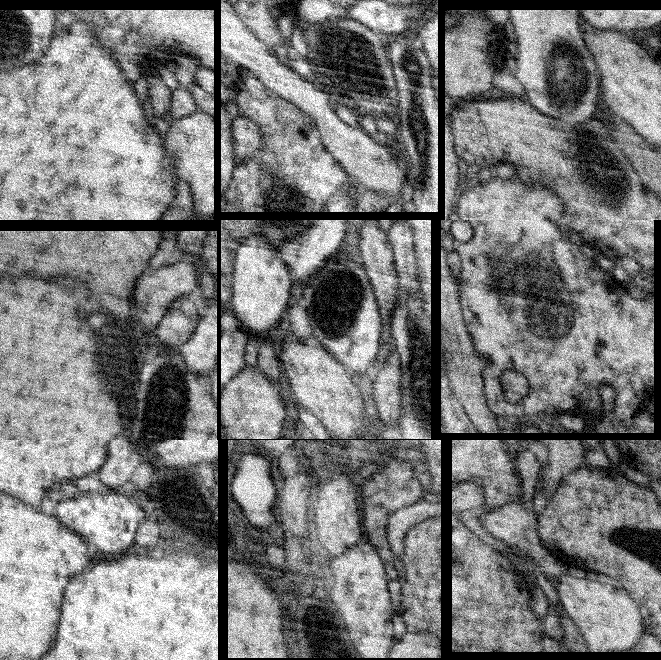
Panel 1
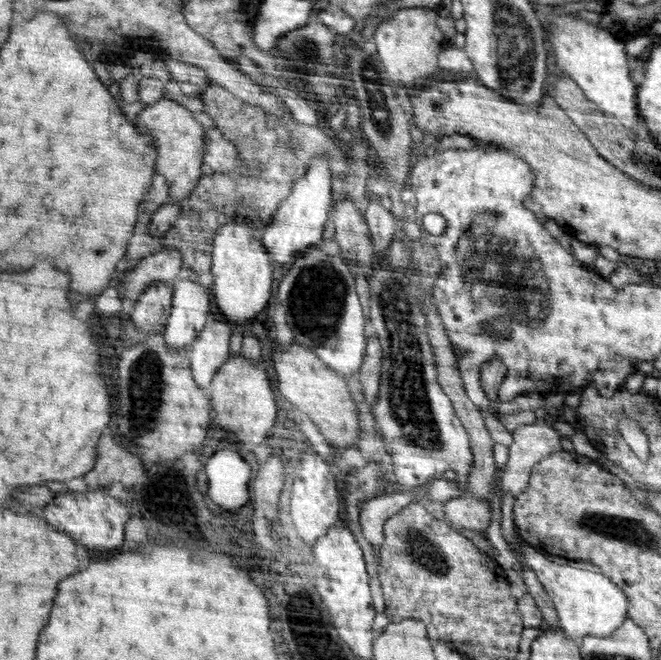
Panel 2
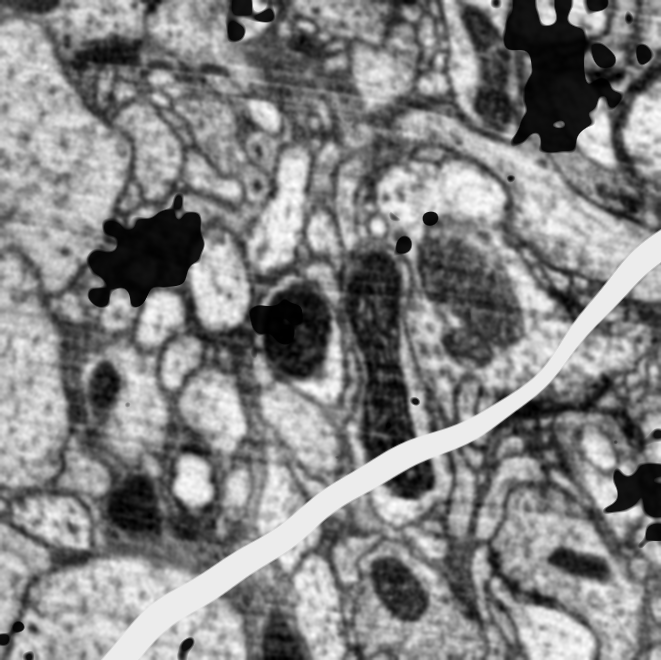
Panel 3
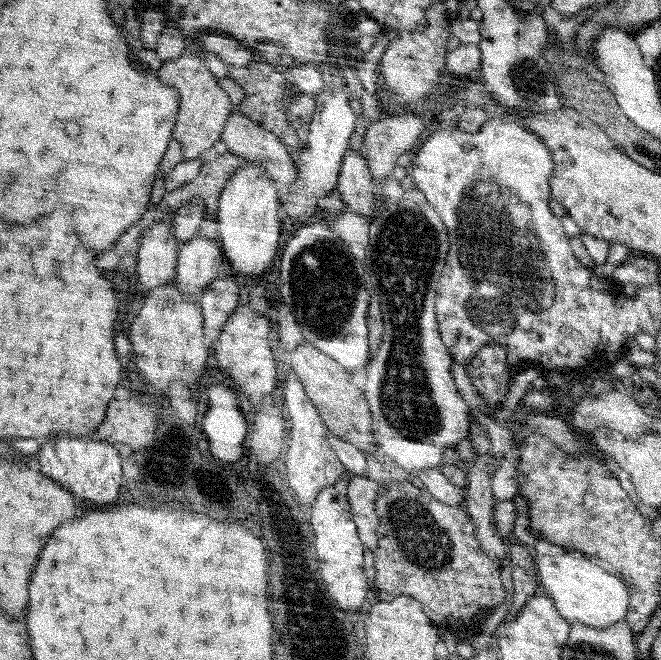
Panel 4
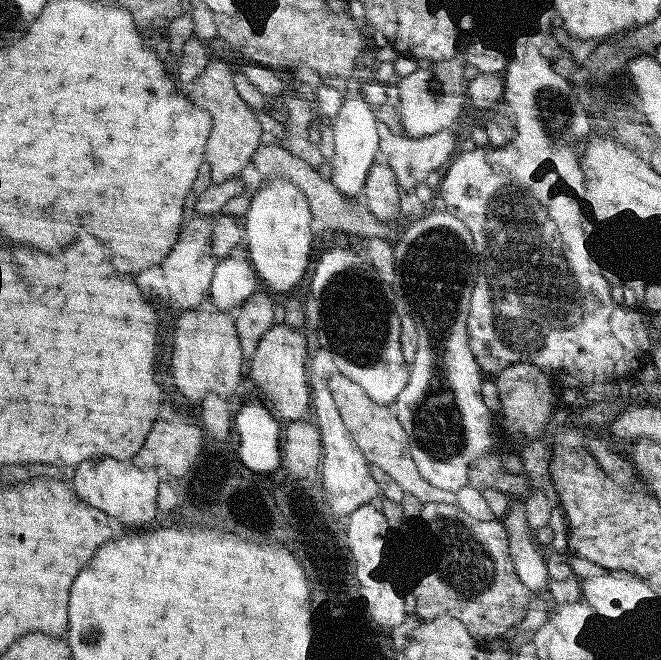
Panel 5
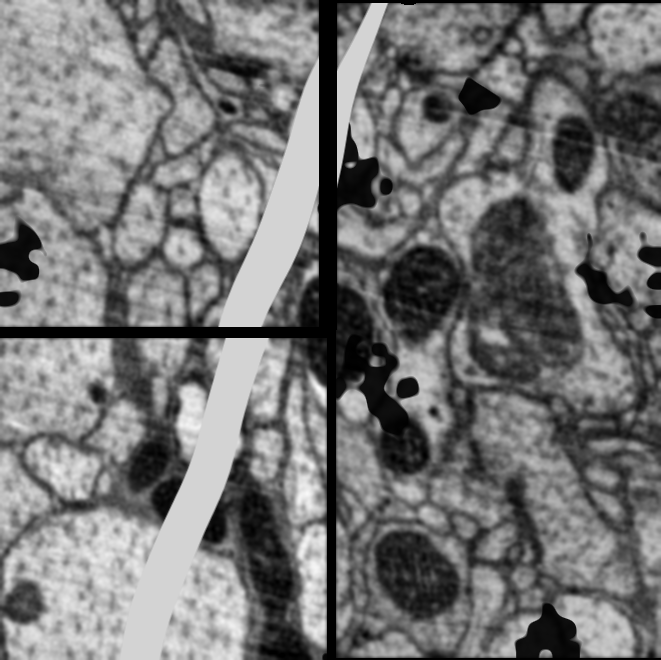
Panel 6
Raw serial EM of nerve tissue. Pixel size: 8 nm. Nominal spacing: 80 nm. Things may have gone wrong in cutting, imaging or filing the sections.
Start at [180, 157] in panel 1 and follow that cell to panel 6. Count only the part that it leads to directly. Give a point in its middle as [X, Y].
[195, 117]

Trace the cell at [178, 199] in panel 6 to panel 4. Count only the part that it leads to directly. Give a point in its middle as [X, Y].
[187, 223]

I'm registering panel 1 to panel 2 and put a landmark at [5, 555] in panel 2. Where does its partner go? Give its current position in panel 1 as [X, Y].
[18, 540]

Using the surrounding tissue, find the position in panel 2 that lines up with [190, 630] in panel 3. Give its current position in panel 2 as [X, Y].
[209, 591]

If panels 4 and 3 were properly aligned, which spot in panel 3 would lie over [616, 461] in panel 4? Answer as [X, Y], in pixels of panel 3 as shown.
[589, 497]

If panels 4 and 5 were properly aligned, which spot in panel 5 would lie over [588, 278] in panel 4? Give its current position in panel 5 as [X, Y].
[618, 296]

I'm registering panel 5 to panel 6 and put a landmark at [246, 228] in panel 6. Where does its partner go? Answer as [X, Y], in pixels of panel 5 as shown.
[298, 243]

